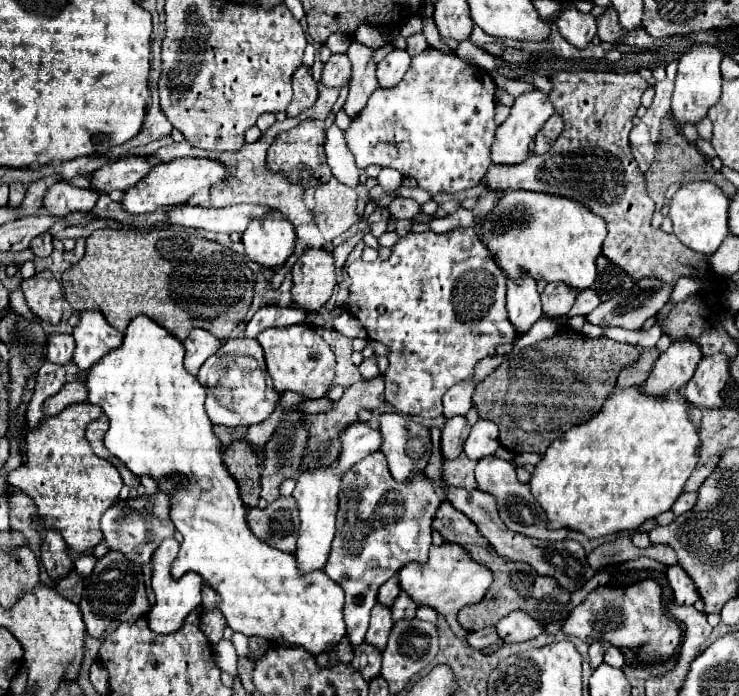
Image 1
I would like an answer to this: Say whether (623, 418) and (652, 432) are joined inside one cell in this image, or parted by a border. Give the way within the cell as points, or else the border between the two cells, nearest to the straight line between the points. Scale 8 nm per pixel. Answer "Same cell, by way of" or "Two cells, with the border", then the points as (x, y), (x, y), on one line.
Same cell, by way of (623, 422)

